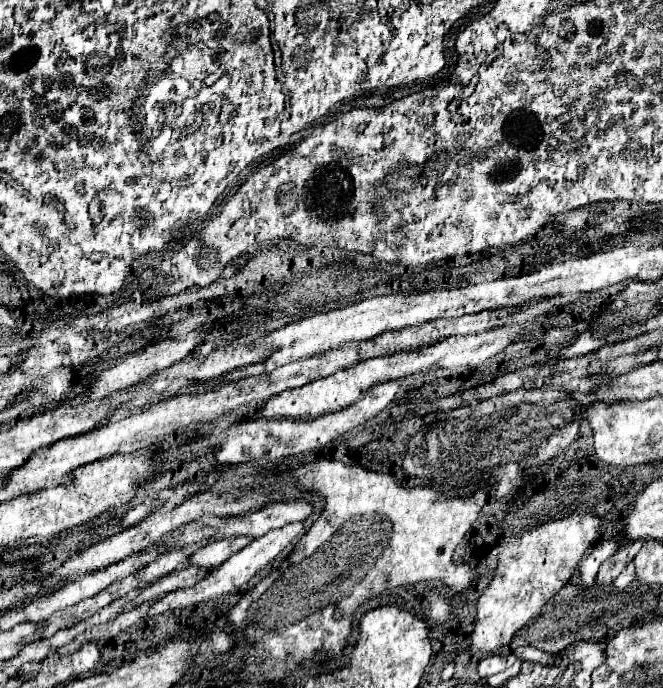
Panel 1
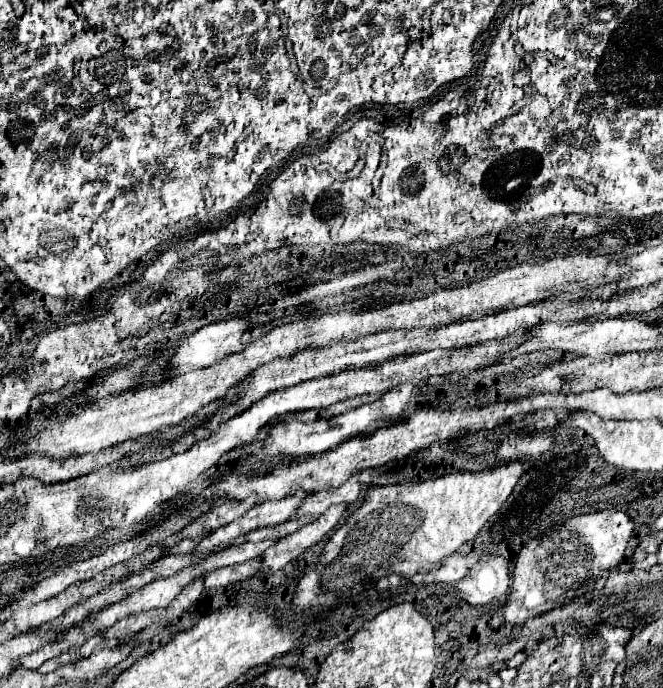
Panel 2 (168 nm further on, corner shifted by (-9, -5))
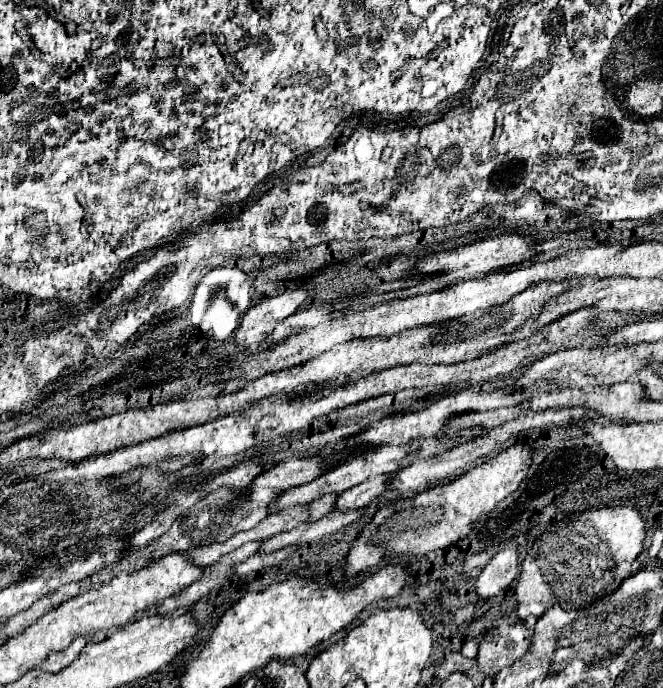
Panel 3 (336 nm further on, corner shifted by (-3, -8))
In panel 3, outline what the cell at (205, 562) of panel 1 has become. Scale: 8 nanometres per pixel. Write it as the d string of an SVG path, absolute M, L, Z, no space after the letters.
M321 496L321 498L317 498L315 502L311 502L311 504L307 506L307 512L309 512L307 520L309 520L309 522L315 522L315 520L327 516L333 502L335 502L335 496Z

